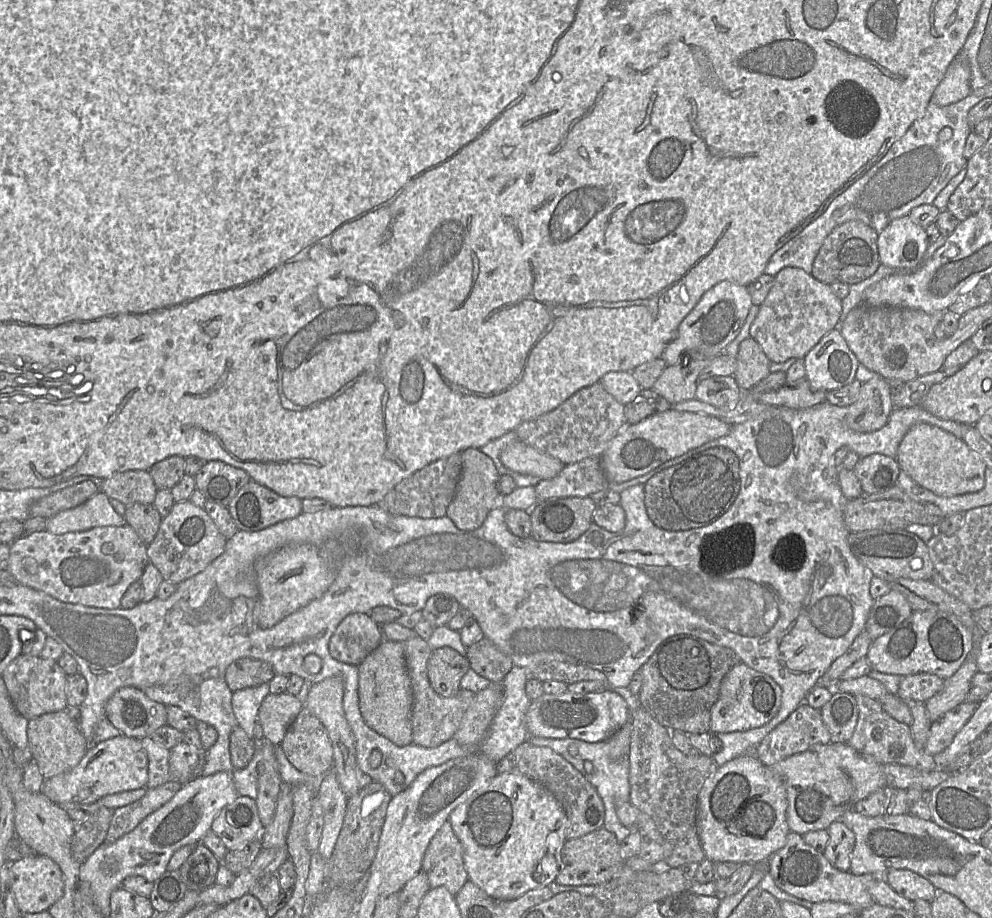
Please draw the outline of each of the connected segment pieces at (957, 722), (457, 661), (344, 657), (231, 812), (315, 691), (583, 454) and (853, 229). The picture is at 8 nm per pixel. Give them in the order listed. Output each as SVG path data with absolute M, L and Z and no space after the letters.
M964 701L932 722L924 751L931 756L944 751L952 743L956 734L973 716L976 707L976 703Z
M442 647L434 650L429 658L428 678L437 694L450 698L461 689L461 680L469 669L466 656L453 648Z
M351 613L337 626L328 649L335 660L359 666L383 640L380 625L368 614Z
M238 796L221 809L211 824L211 830L220 838L227 850L238 850L259 838L263 825L254 799Z
M335 676L313 684L304 704L323 724L333 747L332 770L336 773L339 785L348 799L373 782L357 764L355 737L343 709L344 681Z
M600 382L574 393L555 409L514 429L519 440L549 454L564 465L589 457L601 457L614 437L626 426L624 405L609 394Z
M851 220L837 226L824 240L810 274L828 285L834 282L851 285L871 277L881 264L877 245L878 234L871 226L859 220Z

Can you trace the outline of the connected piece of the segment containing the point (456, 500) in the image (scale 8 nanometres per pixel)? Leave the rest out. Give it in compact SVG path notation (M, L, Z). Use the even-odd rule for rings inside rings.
M468 448L462 452L462 471L453 500L446 515L463 531L478 529L488 513L500 506L502 495L498 488L500 474L493 460L478 448Z

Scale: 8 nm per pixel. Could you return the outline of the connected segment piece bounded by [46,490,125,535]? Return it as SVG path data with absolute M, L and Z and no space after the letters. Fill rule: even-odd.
M101 490L83 504L64 510L46 521L46 530L55 535L87 531L95 527L123 526L125 519L112 507Z

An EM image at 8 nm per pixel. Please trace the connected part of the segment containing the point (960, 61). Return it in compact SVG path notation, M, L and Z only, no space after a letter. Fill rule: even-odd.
M959 53L933 92L930 100L939 106L956 103L971 91L971 70L967 59Z

